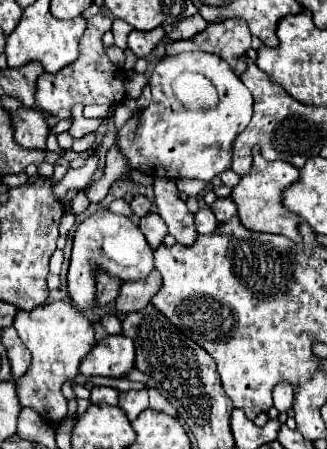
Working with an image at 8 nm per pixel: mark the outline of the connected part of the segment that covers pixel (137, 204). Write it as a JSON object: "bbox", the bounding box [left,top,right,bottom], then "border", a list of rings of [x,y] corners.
{"bbox":[130,195,152,217],"border":[[[136,195],[136,197],[132,199],[130,207],[132,207],[132,211],[134,211],[138,217],[144,217],[146,213],[150,213],[150,209],[152,209],[152,203],[148,203],[148,199],[146,199],[146,197],[142,197],[142,195]]]}

